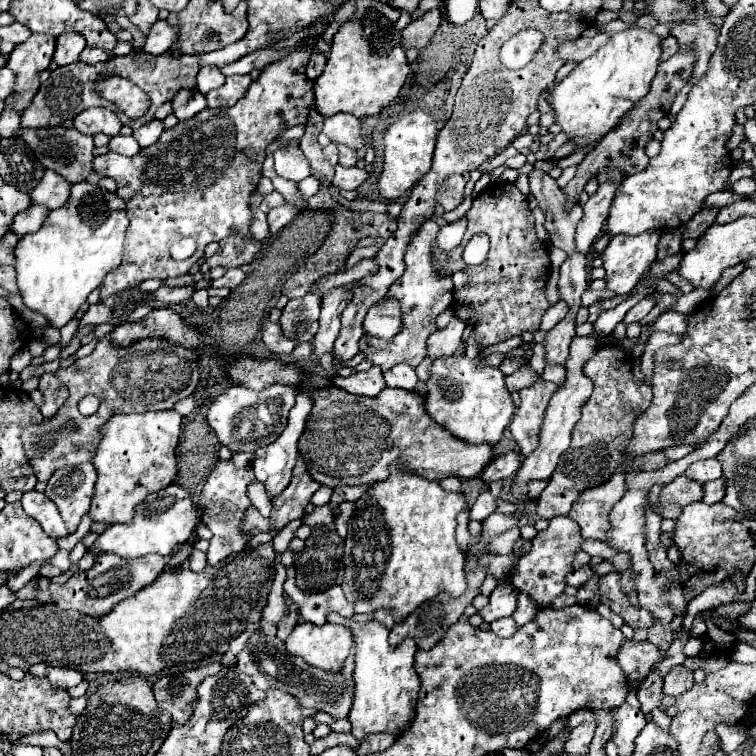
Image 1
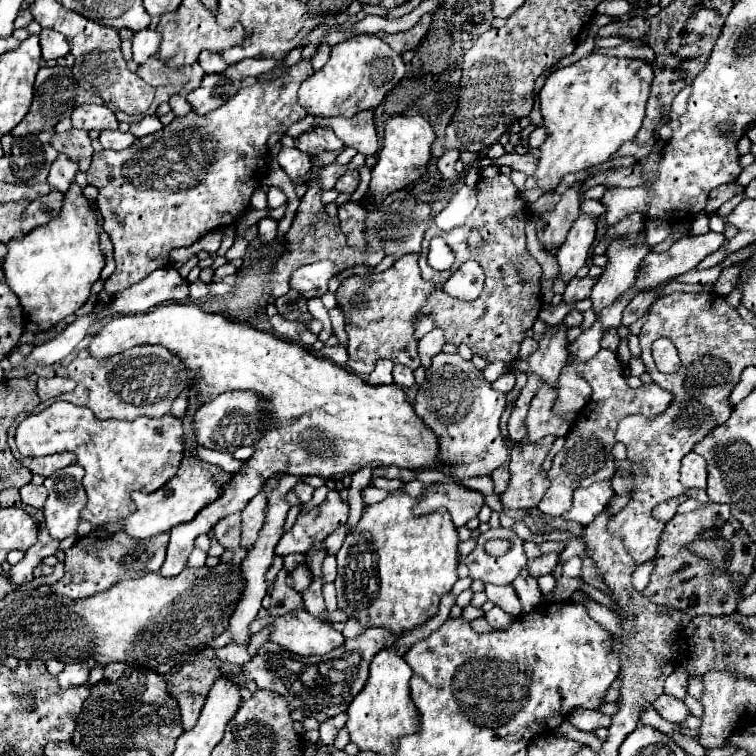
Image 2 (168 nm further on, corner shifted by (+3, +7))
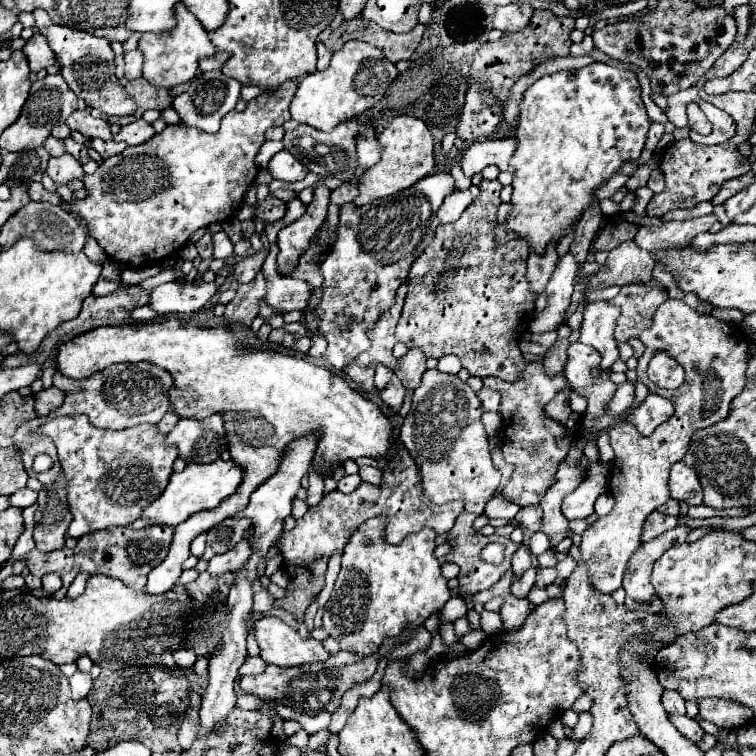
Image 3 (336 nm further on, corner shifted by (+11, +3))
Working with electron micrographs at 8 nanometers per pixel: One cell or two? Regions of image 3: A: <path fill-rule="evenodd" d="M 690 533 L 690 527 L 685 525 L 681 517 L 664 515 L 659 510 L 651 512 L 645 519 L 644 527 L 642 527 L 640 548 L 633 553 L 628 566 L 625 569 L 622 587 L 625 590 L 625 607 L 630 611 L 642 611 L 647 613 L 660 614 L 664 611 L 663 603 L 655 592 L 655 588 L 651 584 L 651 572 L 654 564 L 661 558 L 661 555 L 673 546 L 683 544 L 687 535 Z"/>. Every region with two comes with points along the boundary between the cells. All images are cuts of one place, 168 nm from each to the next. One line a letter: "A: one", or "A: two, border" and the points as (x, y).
A: two, border (682, 520), (669, 530), (665, 530), (642, 543)

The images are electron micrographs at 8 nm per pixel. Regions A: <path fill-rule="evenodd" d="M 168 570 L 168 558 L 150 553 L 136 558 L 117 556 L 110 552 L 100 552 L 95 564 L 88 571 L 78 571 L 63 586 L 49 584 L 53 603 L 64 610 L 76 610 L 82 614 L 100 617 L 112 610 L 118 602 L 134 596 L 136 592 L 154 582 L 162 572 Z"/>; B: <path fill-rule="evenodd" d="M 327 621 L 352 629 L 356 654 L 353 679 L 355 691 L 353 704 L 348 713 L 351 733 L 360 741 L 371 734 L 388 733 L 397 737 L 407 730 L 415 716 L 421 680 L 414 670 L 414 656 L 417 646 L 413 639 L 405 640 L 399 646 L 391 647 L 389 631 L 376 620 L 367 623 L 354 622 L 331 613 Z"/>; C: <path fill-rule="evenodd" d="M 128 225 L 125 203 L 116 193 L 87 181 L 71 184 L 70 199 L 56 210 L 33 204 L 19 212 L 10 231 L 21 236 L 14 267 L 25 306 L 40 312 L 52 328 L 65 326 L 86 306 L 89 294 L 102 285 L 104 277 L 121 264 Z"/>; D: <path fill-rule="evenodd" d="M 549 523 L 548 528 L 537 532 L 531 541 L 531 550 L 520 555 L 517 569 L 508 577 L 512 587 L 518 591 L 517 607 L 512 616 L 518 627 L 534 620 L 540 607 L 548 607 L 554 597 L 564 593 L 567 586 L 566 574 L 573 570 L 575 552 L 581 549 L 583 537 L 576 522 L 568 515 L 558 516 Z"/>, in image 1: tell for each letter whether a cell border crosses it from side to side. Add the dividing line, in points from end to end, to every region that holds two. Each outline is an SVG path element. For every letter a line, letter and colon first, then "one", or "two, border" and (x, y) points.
A: one
B: one
C: two, border (51, 211), (36, 231), (25, 233), (21, 237)
D: two, border (518, 592), (525, 591), (540, 606)

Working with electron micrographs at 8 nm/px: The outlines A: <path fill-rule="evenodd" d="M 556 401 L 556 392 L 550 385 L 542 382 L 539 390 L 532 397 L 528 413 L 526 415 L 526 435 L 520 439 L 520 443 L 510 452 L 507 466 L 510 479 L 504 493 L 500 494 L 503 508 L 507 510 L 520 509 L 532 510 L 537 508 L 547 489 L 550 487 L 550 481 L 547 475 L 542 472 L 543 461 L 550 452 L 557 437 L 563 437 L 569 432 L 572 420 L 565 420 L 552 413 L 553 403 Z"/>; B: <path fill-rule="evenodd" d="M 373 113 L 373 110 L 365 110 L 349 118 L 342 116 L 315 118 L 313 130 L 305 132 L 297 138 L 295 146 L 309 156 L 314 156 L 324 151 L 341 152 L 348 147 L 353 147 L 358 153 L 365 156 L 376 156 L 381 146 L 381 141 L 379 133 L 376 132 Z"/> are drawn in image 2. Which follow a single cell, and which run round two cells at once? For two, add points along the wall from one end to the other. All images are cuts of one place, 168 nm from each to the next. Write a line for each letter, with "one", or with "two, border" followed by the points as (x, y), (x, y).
A: two, border (556, 437), (554, 435), (547, 435), (535, 442), (520, 442)
B: two, border (315, 126), (328, 128), (343, 143), (344, 147)

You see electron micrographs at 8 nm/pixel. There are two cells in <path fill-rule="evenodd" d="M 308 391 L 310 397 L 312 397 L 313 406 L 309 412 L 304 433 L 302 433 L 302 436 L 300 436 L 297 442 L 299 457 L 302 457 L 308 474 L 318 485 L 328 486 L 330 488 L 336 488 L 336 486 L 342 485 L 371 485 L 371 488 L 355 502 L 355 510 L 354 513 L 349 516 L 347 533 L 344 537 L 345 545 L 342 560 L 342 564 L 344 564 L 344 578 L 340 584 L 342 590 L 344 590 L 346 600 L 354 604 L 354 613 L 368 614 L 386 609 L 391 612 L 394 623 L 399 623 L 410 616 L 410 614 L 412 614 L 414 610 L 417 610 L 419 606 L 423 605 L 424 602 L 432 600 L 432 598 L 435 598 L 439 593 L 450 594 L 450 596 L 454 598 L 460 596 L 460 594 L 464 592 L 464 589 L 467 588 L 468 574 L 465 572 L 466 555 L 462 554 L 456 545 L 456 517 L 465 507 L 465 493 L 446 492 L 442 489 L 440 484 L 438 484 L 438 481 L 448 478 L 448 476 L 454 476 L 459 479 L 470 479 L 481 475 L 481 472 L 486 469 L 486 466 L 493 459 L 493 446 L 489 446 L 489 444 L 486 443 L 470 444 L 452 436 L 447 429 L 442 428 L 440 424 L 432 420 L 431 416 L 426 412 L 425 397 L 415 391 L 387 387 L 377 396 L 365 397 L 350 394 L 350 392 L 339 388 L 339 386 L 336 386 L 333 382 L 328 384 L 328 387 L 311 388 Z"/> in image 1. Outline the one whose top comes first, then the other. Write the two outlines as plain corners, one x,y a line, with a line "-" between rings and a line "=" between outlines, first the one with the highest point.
333,384
324,388
308,390
313,406
304,427
304,433
298,439
299,457
306,471
318,485
336,488
336,486
373,485
388,479
392,463
400,463
403,470
416,474
429,481
439,481
448,476
470,479
481,475
493,459
493,446
489,444
470,444
452,436
447,429
434,422
425,408
425,397
415,391
401,388
384,388
377,396
359,396
=
392,463
387,480
371,488
355,502
354,513
349,516
344,537
344,578
341,588
345,598
354,604
354,613
368,614
381,609
389,610
394,623
410,616
414,610
439,593
460,596
467,588
465,554
456,545
456,517
465,507
465,493
442,489
438,481
429,481
405,471
400,463

